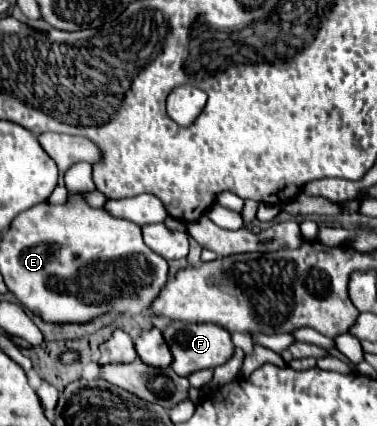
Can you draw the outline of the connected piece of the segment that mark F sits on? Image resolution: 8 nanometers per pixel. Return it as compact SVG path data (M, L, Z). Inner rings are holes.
M171 321L163 331L163 339L169 345L169 351L173 355L173 363L171 369L181 375L181 377L189 377L195 371L201 369L209 369L209 367L217 367L223 365L231 355L233 355L233 341L229 337L229 333L219 327L219 325L211 325L211 323L183 323L183 321Z

